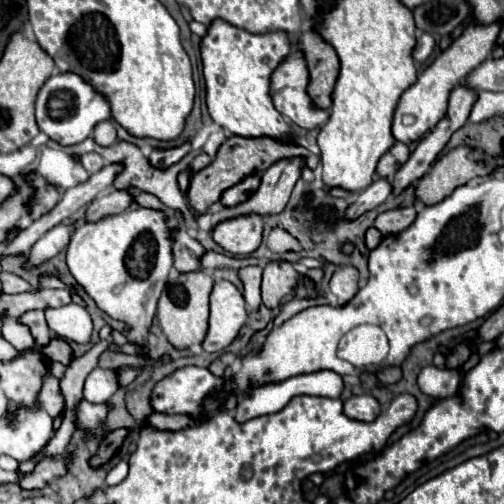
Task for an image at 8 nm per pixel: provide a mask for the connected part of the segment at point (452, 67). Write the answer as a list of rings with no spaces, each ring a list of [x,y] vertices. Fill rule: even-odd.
[[[471,24],[471,26],[467,26],[463,30],[463,34],[417,78],[417,82],[401,94],[399,104],[395,108],[395,114],[393,114],[393,126],[391,126],[391,134],[395,140],[399,140],[403,144],[413,144],[445,116],[449,92],[453,90],[453,86],[459,84],[459,80],[463,80],[463,76],[467,76],[467,72],[477,68],[489,56],[489,52],[495,48],[495,40],[497,40],[499,30],[501,30],[499,24],[491,24],[491,26]],[[408,116],[413,116],[415,122],[404,124],[403,119]]]

